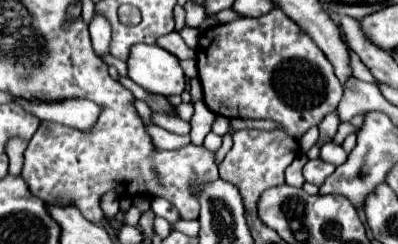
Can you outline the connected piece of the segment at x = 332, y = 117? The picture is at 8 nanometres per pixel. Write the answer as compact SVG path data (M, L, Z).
M336 110L336 112L330 112L330 114L318 124L318 128L320 128L320 140L318 140L316 146L322 146L322 144L326 144L326 142L332 142L332 136L336 134L338 124L340 124L338 110Z

